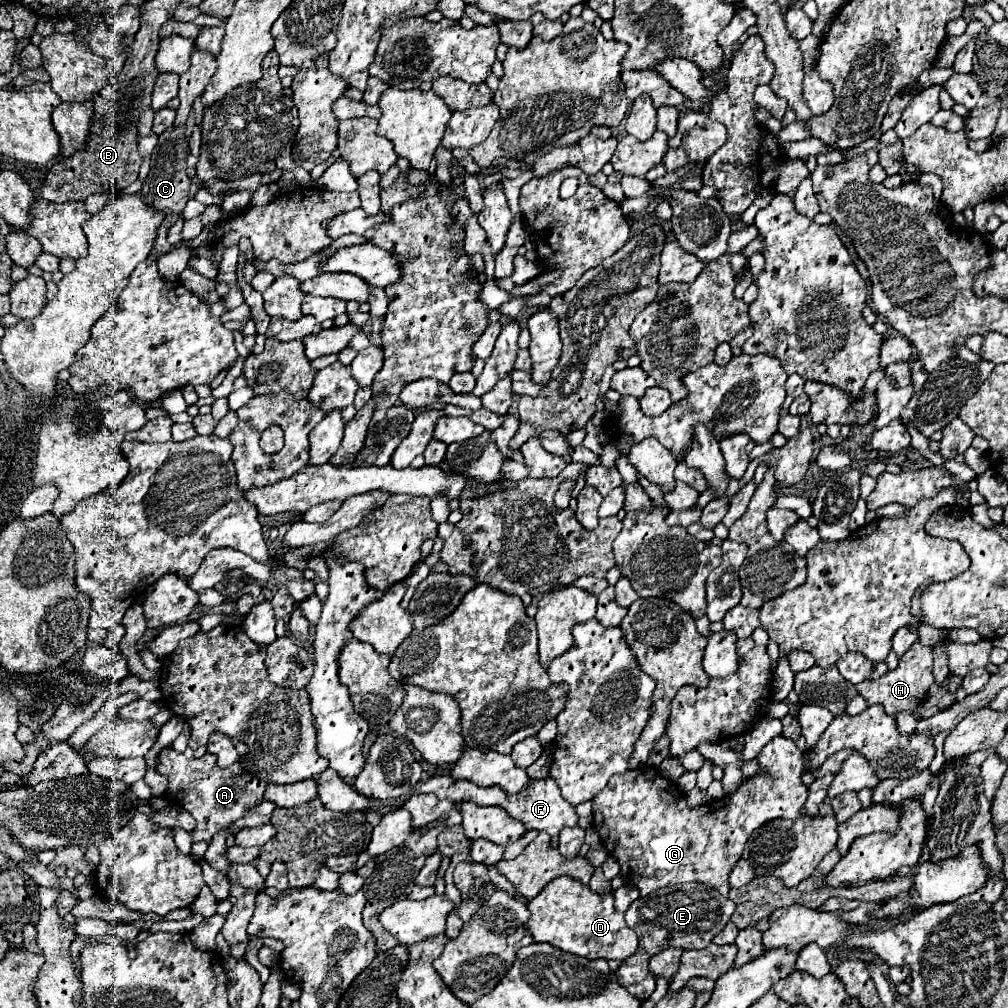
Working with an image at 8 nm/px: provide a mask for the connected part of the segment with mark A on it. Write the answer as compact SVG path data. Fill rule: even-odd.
M173 746L163 748L157 756L155 770L167 778L167 796L195 818L195 828L191 832L193 842L203 840L209 844L213 834L227 830L235 820L245 816L247 810L265 800L263 792L267 782L247 774L239 762L229 768L219 768L215 762L217 760L213 754L187 758L185 754L173 750Z

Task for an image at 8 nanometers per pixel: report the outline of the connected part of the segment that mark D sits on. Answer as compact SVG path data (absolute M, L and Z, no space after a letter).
M567 876L549 882L533 900L527 904L531 918L527 928L535 942L547 942L559 950L583 956L583 958L605 958L623 962L637 950L637 934L625 924L623 914L613 908L613 894L595 894L589 886Z

